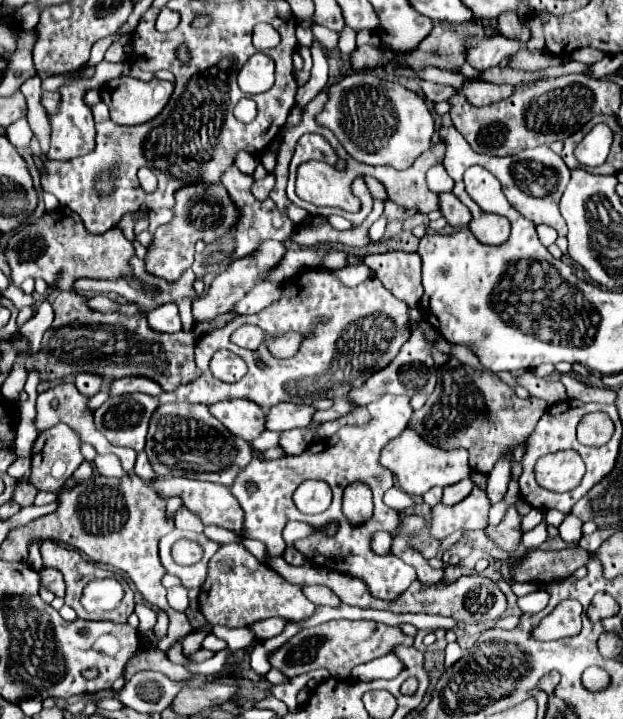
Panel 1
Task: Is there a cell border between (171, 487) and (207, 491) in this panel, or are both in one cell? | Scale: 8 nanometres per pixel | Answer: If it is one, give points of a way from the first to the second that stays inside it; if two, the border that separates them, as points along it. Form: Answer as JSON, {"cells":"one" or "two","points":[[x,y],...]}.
{"cells":"one","points":[[208,488]]}

